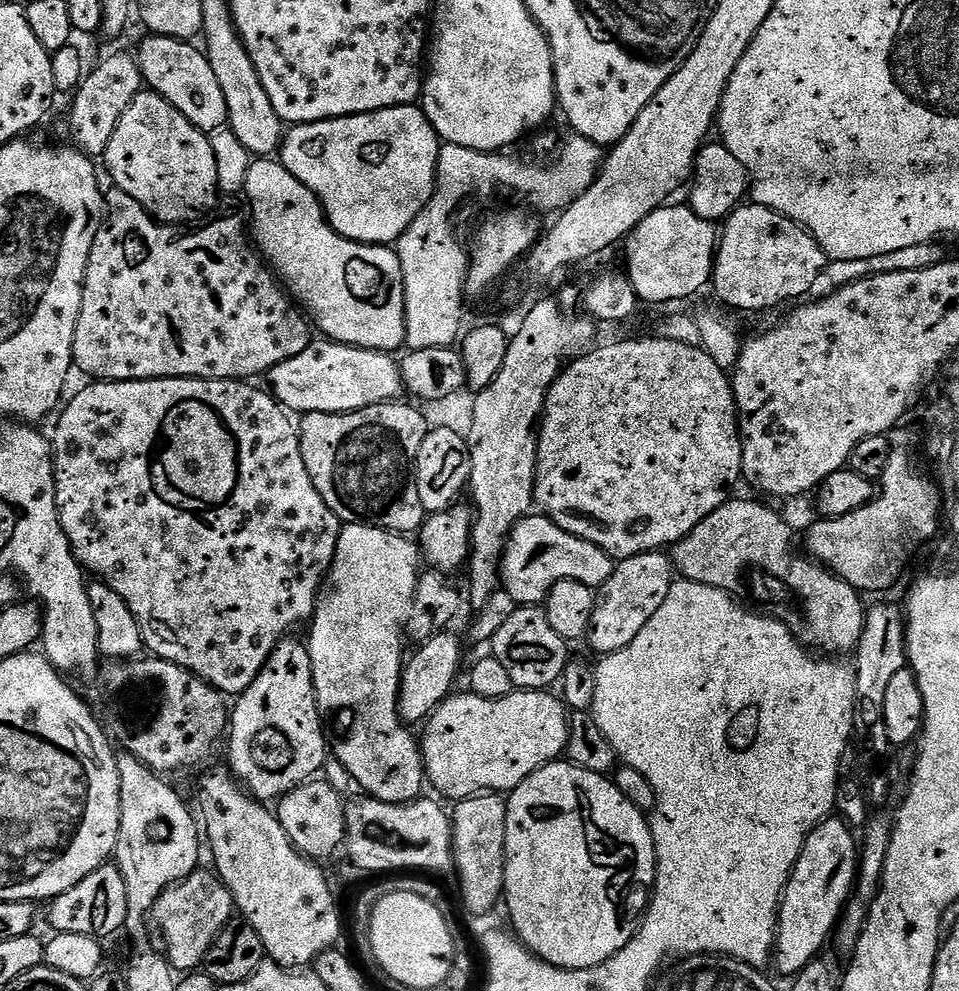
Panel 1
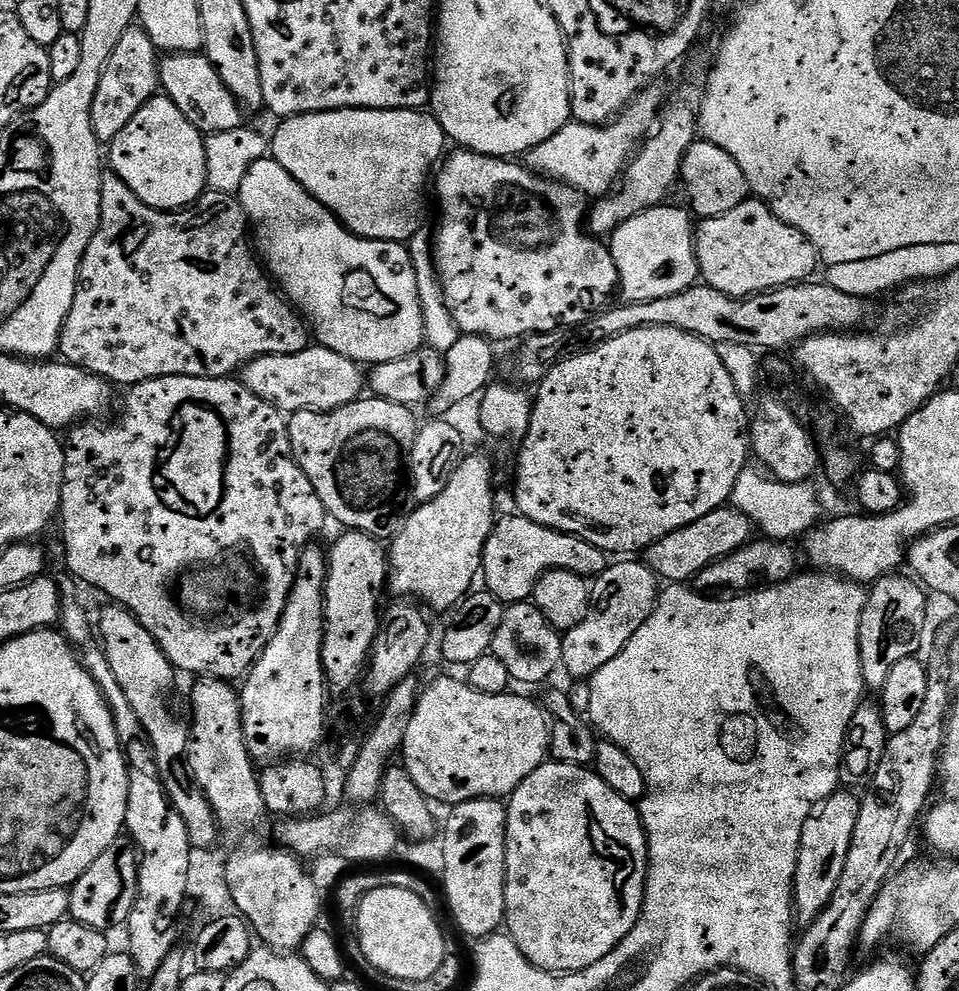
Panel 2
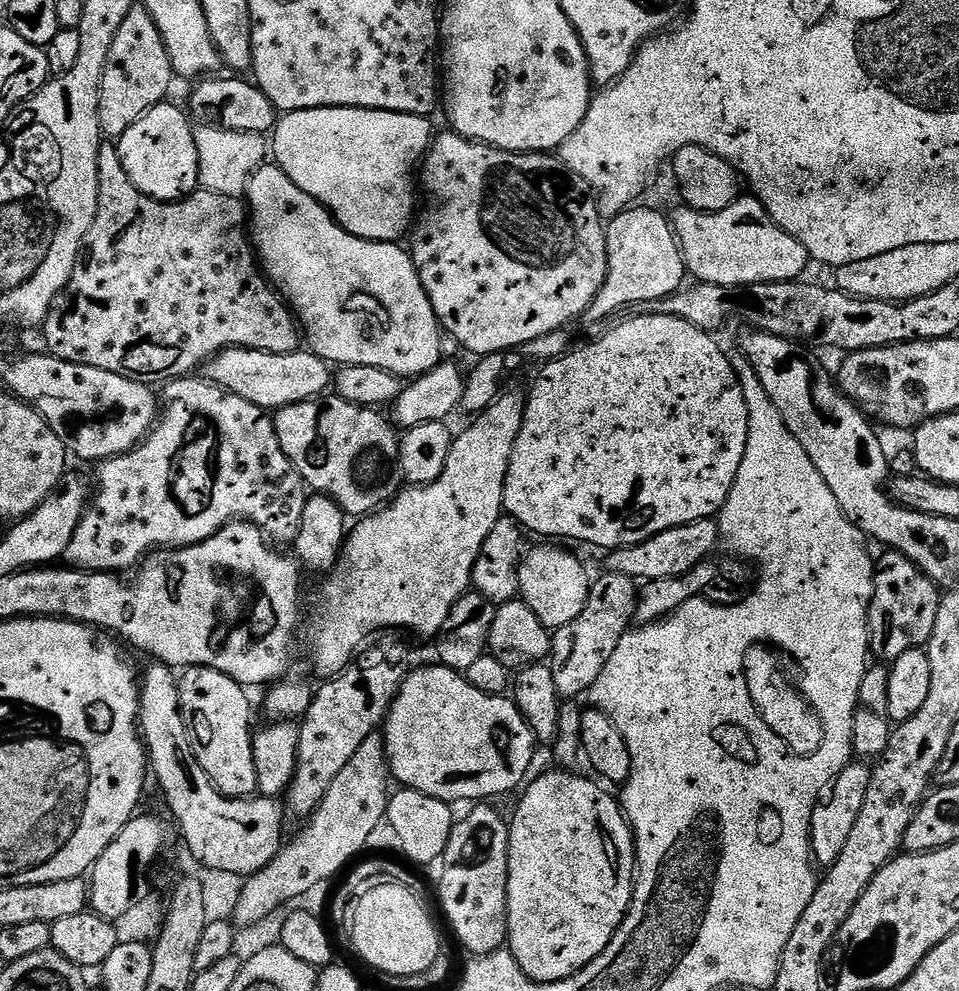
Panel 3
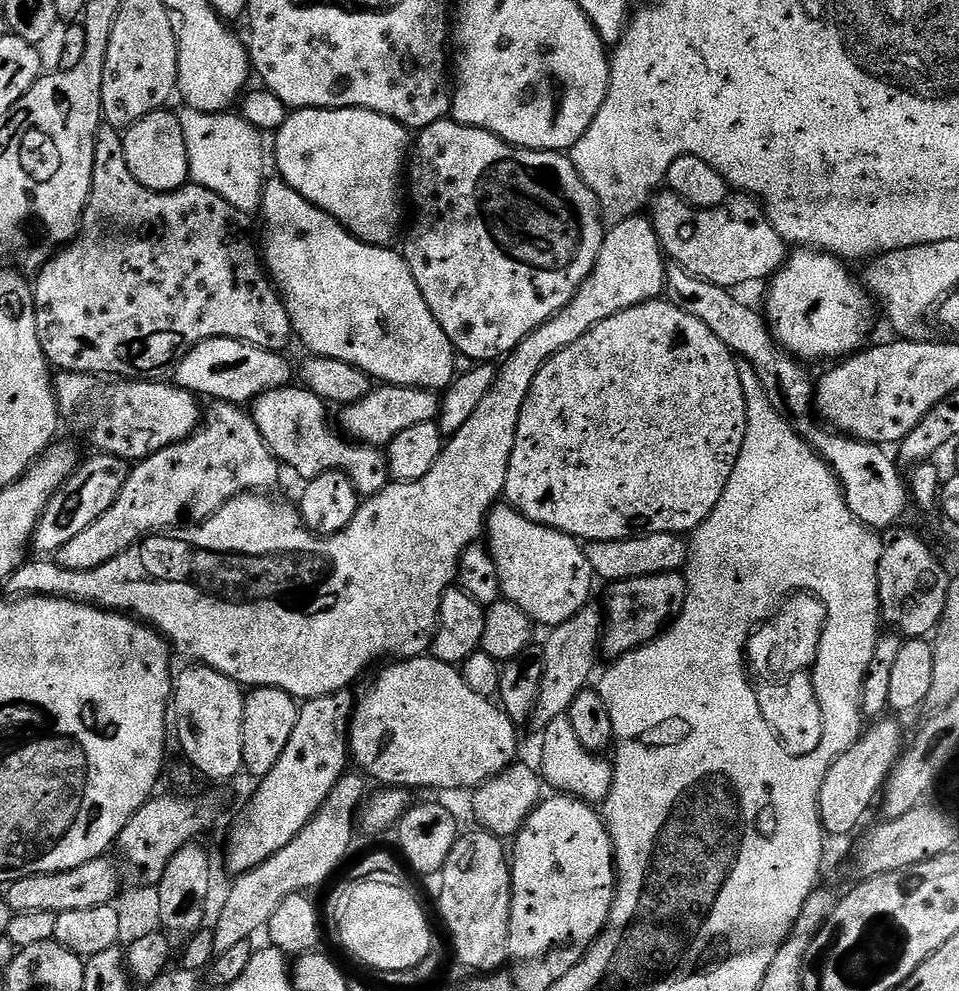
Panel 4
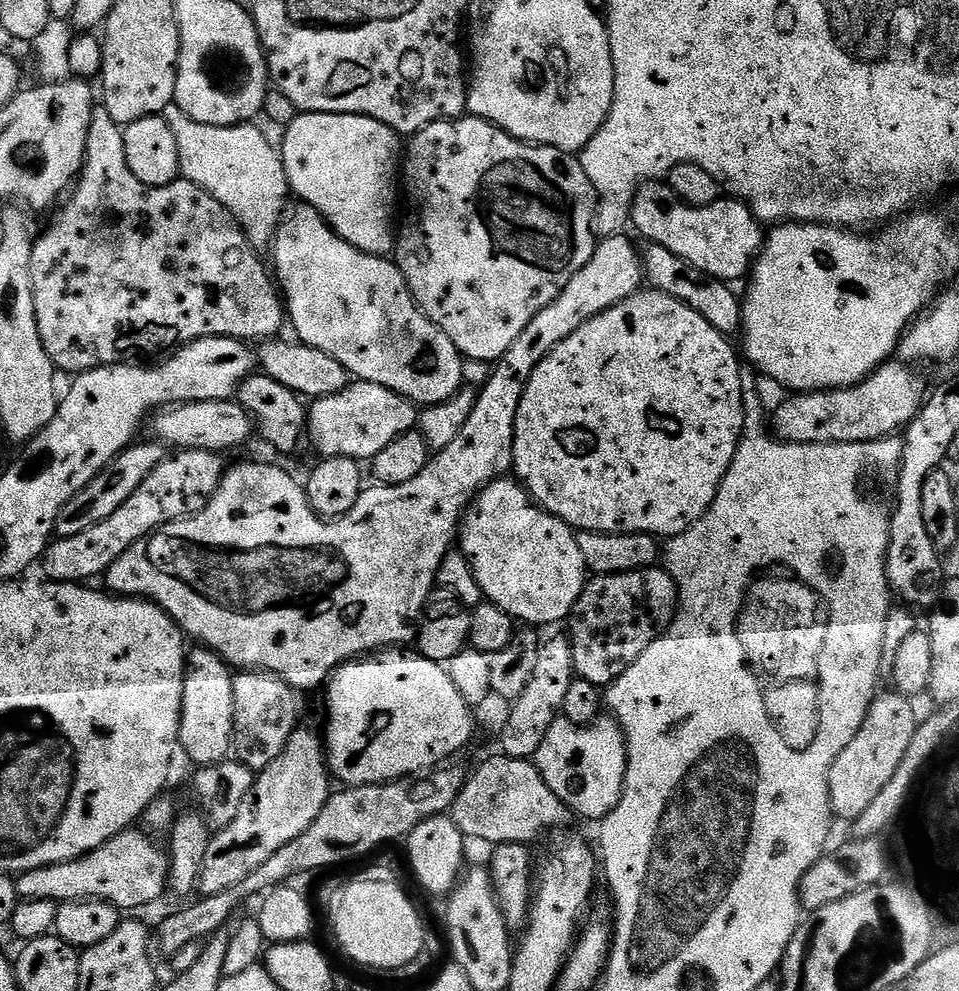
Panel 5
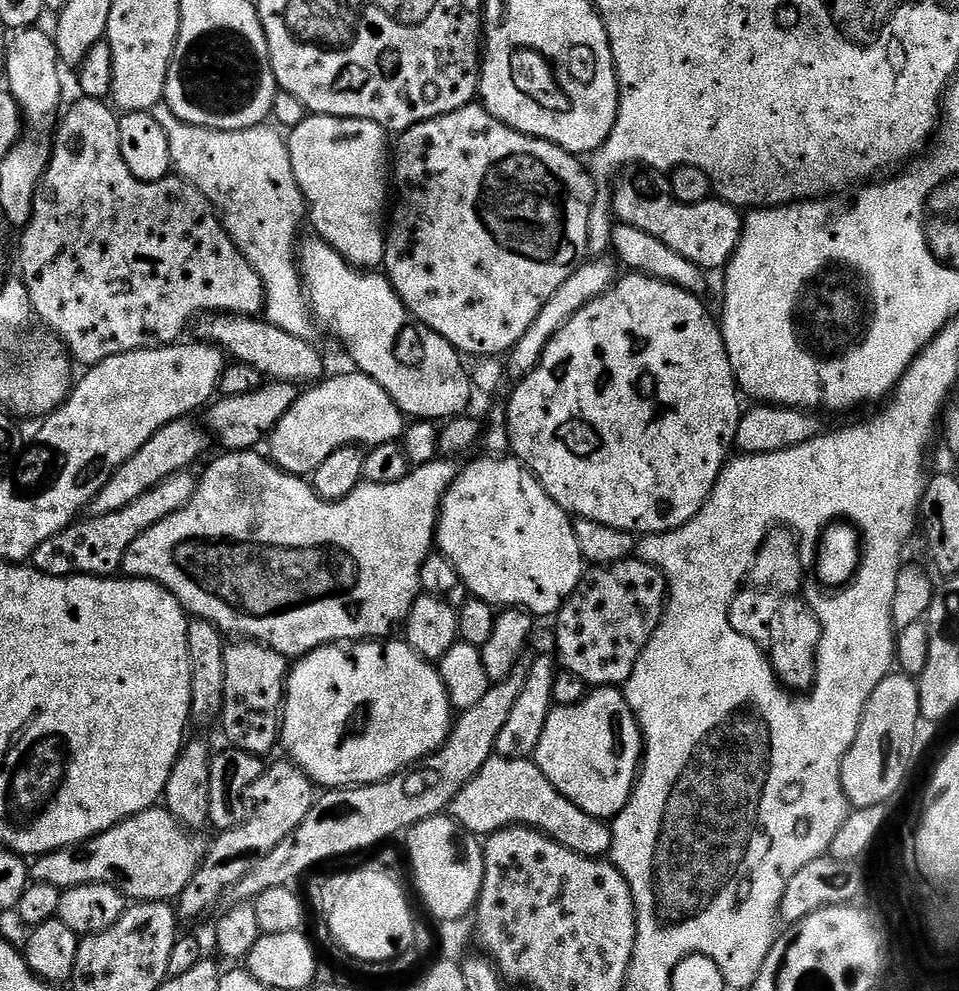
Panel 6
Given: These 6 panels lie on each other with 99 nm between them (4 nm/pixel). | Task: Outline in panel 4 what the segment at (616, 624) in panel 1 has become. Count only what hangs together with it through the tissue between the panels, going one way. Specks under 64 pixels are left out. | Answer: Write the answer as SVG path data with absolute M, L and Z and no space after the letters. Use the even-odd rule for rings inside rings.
M592 606L585 607L574 618L555 625L551 629L548 641L542 644L544 665L542 666L542 686L538 690L536 709L532 711L531 727L542 730L554 722L554 718L567 716L570 702L578 698L582 689L589 687L592 667L598 657L598 645L602 635L602 616Z

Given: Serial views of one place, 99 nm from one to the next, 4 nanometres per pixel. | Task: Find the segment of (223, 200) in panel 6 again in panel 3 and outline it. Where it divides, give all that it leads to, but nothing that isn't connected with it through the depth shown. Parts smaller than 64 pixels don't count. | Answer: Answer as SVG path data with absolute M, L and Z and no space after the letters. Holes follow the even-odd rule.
M201 123L194 131L194 142L198 146L199 187L214 194L243 197L250 178L270 156L269 141L259 132L239 132Z

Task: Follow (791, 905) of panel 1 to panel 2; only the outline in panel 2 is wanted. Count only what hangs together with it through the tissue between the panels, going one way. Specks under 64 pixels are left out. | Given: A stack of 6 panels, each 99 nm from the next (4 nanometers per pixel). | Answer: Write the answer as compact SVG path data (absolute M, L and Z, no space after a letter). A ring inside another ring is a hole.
M837 790L808 815L802 826L794 885L794 916L799 923L801 920L801 925L812 924L830 898L834 898L834 890L838 890L838 878L842 878L842 869L846 867L850 838L854 838L854 826L858 822L860 801L855 791Z

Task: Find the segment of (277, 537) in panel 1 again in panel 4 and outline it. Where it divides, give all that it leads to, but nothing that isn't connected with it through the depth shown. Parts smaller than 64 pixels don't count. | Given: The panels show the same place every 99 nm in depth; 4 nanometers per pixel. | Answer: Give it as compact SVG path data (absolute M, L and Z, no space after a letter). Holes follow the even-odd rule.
M223 402L209 403L209 408L203 413L200 427L182 442L170 446L153 456L147 456L139 461L129 471L126 486L122 486L122 494L78 538L70 538L66 546L54 553L55 563L66 570L94 570L94 566L102 566L110 562L118 554L122 554L131 544L137 543L149 534L160 534L181 526L201 524L210 518L228 500L245 494L264 494L280 480L282 465L273 452L268 449L262 434L258 434L258 426L252 421L251 415L243 407Z

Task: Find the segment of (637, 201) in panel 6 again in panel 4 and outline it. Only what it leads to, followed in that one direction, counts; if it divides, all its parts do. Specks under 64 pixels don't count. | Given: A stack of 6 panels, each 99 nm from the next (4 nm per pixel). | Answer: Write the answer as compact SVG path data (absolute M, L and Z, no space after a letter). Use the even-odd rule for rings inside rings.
M664 190L650 200L650 219L665 257L690 274L729 290L755 280L767 281L790 255L789 245L770 226L764 209L743 194L735 198L725 200L717 208L692 208L671 190Z

